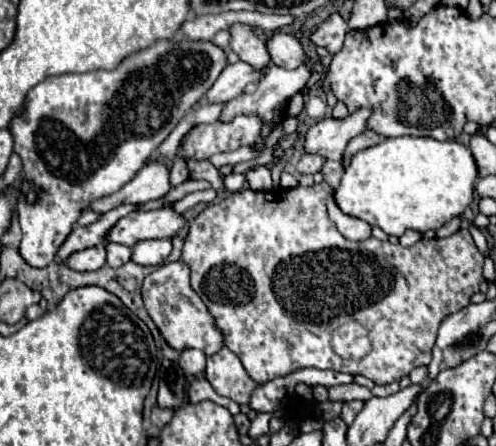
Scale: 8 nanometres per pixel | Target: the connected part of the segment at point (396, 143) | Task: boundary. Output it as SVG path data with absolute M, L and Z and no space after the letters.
M400 136L386 138L380 144L358 152L350 166L346 168L340 186L336 188L336 204L344 214L354 218L362 218L370 226L380 226L386 234L402 236L406 228L426 232L438 230L450 218L462 216L464 210L472 204L474 198L474 182L478 178L476 162L472 152L454 140L438 142L434 138L416 138L416 136Z

